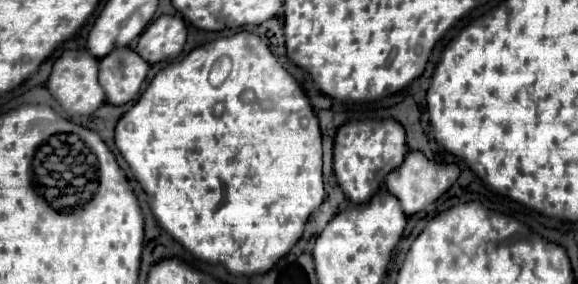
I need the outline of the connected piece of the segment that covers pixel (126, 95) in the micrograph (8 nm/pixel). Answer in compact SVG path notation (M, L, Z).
M129 47L99 61L99 83L105 89L107 103L125 105L133 101L147 77L147 71L149 65Z

